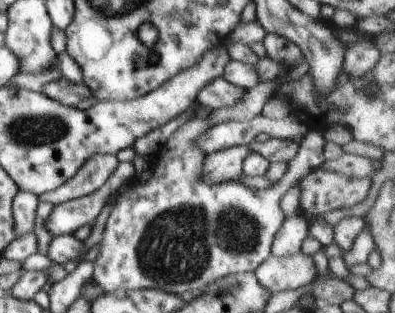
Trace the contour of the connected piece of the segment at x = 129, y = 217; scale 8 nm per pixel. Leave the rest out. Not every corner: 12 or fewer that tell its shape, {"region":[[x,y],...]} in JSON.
{"region":[[204,107],[154,154],[103,231],[104,292],[176,296],[271,254],[279,199],[320,168],[303,137],[282,178],[206,182]]}

